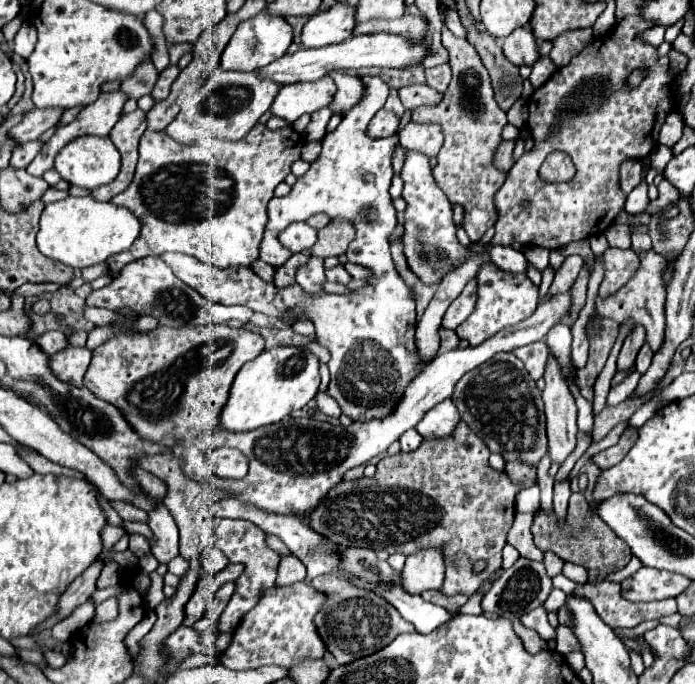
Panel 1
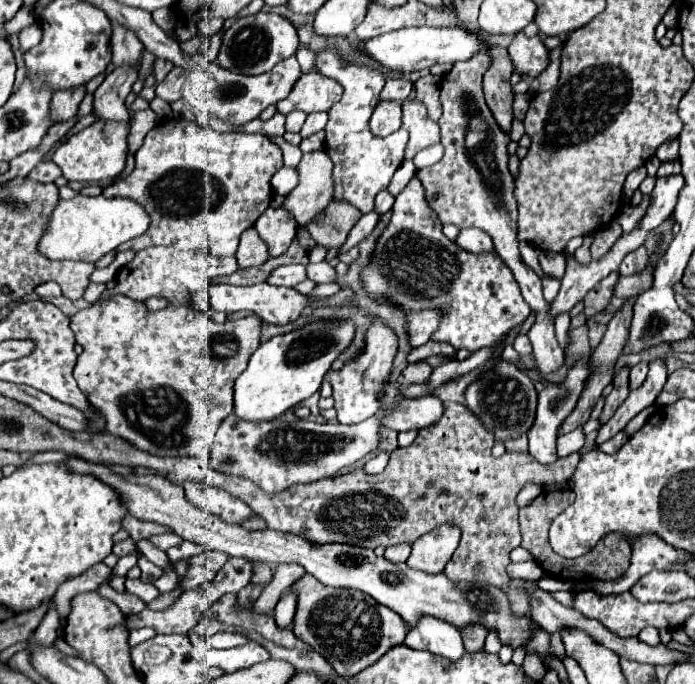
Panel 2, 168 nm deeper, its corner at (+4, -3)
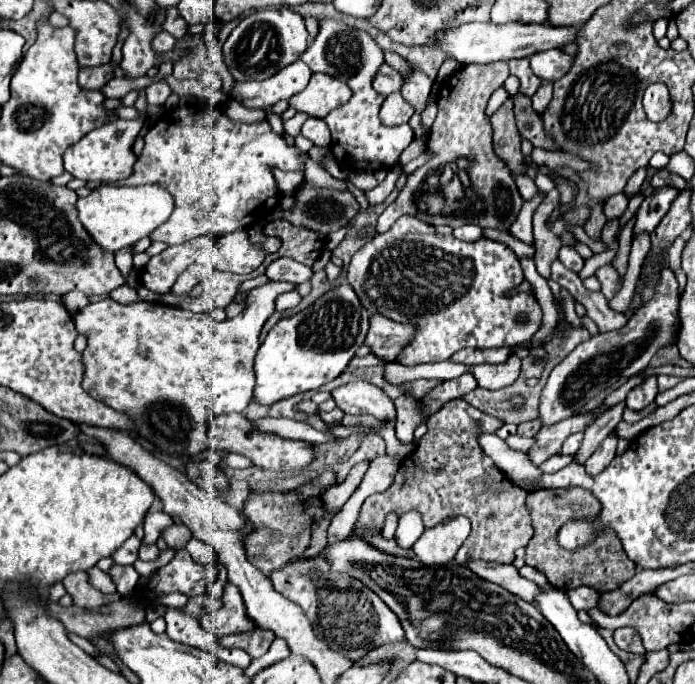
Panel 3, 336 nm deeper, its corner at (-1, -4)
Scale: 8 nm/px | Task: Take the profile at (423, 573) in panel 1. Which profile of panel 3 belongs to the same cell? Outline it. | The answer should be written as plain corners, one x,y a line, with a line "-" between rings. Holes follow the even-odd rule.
458,516
454,520
446,520
424,534
414,544
414,554
424,564
446,564
450,562
458,548
470,534
470,520
466,516

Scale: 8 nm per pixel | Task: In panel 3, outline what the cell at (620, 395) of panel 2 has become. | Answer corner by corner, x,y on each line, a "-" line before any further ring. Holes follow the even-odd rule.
624,402
612,406
612,408
606,410
602,416
598,416
598,420
596,420
590,428
586,428
584,442
582,442
580,450
576,452
576,462
584,462
584,460
600,446
600,442
618,426
618,422
622,420
624,408
626,408

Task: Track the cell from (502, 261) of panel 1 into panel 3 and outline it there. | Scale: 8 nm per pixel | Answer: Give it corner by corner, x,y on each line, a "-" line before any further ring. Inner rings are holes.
464,224
454,230
454,236
464,242
476,242
484,238
484,228
478,228
478,224

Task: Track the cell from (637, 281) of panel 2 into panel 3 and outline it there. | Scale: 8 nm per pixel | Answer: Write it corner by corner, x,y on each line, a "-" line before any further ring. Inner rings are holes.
612,264
598,268
596,276
602,282
602,294
608,300
612,300
618,294
618,290
622,288
622,276
616,272
616,268
612,268

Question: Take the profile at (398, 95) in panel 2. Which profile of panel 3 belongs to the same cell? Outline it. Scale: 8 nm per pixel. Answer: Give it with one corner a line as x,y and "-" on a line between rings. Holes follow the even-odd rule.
384,64
374,78
374,90
382,96
390,96
392,92
400,92
402,84
404,84
404,78
388,64

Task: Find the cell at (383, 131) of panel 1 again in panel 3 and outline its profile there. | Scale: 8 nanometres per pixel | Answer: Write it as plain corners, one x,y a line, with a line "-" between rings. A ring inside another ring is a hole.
390,94
380,108
380,120
386,126
406,124
412,114
414,114
414,108
410,108
410,104
404,102
400,94

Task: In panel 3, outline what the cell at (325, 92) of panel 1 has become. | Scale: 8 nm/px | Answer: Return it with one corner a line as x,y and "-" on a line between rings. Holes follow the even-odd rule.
312,74
310,84
290,98
290,106
298,112
324,118
334,108
346,104
350,96
352,90
342,80
332,78
328,74

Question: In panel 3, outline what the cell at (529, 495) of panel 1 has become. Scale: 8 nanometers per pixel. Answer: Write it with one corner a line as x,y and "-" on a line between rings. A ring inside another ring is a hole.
482,434
478,438
482,450
494,460
494,464
512,480
512,482
524,482
532,488
536,488
542,470
534,468
530,460
526,460
526,452
516,452
506,446
504,440
500,440
496,434

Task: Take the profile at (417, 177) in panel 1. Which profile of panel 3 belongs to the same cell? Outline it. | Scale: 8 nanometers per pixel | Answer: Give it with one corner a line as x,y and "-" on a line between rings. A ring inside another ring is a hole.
400,216
388,232
376,234
368,244
364,244
352,256
346,278
364,308
388,316
396,322
412,322
418,326
414,340
396,358
408,366
448,360
462,348
482,350
516,346
530,340
542,324
542,310
532,294
518,292
508,296
522,282
524,274
520,260
506,244
494,240
462,242
454,236
440,236
432,224
426,224
414,216

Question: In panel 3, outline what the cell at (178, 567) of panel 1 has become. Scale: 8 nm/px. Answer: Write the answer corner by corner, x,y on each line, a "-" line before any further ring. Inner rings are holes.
150,510
144,518
144,538
142,538
142,542
144,544
156,544
160,530
168,528
170,524
172,524
172,518
166,512

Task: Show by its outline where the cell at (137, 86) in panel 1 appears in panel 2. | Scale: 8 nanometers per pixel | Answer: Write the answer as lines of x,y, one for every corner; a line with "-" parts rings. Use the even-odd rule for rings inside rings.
111,23
113,27
113,35
111,35
111,49
113,49
113,63
115,65
135,65
139,69
139,59
141,59
141,51
143,51
143,43
139,41
139,37
119,25
119,23

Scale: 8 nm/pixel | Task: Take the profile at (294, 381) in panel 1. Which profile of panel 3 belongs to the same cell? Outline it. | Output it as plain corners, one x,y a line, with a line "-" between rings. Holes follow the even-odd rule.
344,282
326,292
304,312
280,320
260,344
254,360
254,400
272,406
284,398
318,390
340,376
352,360
368,332
368,312
362,308
356,292

